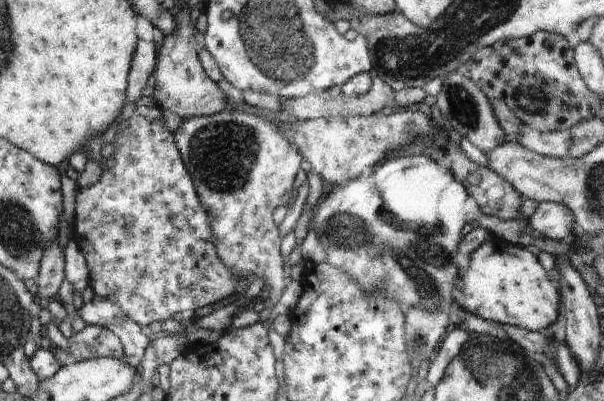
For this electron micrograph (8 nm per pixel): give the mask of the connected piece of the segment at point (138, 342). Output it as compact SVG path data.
M95 296L91 302L84 302L77 309L77 314L85 324L99 325L118 335L125 348L124 362L139 368L139 364L142 364L141 354L150 345L149 340L139 325L127 317L117 303L107 297Z

